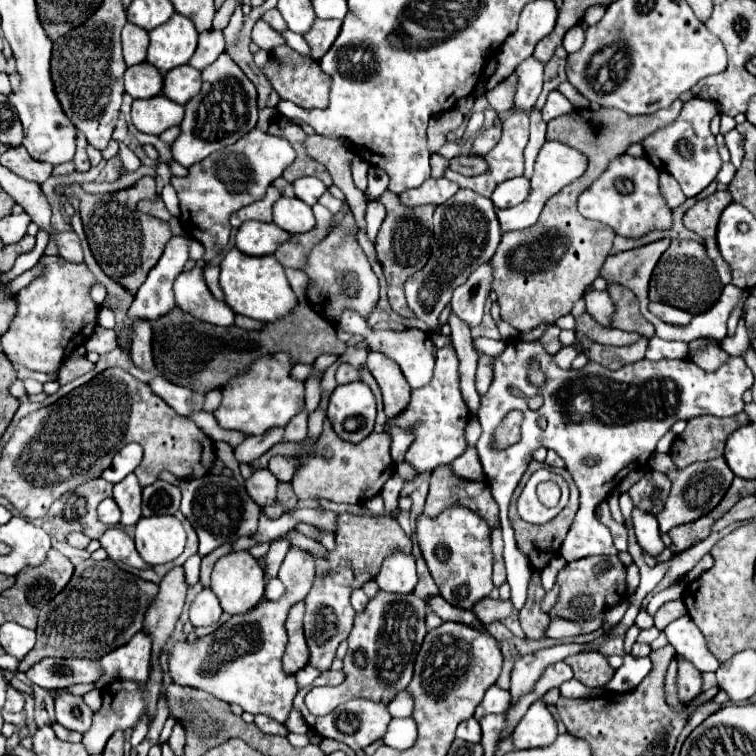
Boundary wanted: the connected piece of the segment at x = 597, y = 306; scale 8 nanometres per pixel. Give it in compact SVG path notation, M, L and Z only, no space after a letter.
M592 290L584 296L584 300L586 300L586 310L592 314L592 318L596 322L600 322L602 326L610 326L610 316L614 312L614 304L612 304L608 292Z

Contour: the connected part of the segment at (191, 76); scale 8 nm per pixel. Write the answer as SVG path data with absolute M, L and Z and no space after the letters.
M176 66L164 76L164 96L178 104L186 104L190 98L194 98L200 92L202 78L200 70L192 66Z

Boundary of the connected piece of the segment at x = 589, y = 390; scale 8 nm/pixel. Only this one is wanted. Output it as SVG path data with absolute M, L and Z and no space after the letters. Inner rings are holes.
M536 340L508 342L504 352L494 358L492 370L492 384L482 396L478 410L482 436L476 444L476 450L492 496L500 506L500 524L504 530L504 560L508 570L508 584L512 588L510 600L516 610L520 610L526 602L528 582L533 570L528 558L516 548L514 530L508 520L508 504L538 446L550 448L560 458L564 458L566 468L580 490L580 508L560 548L564 560L572 562L592 554L618 554L608 526L604 526L596 516L596 508L628 472L640 470L648 464L658 440L670 430L676 420L688 420L702 414L734 416L740 412L742 394L752 388L754 382L754 376L742 358L730 358L716 372L706 372L700 366L690 364L688 358L658 362L644 358L634 364L626 364L616 372L596 362L588 362L582 370L562 370L556 368L552 354L536 344ZM530 356L538 356L542 360L542 370L548 376L544 388L530 386L524 376L524 366ZM508 386L516 386L520 390L520 396L512 396L508 392ZM536 392L544 398L544 404L538 410L530 410L526 398L536 396ZM510 410L524 412L522 440L508 448L492 448L492 436ZM588 458L592 458L594 464L584 464Z

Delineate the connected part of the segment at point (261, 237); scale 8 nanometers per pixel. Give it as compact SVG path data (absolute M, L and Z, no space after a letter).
M244 222L236 234L236 248L248 256L266 256L288 238L288 232L278 228L274 222Z

